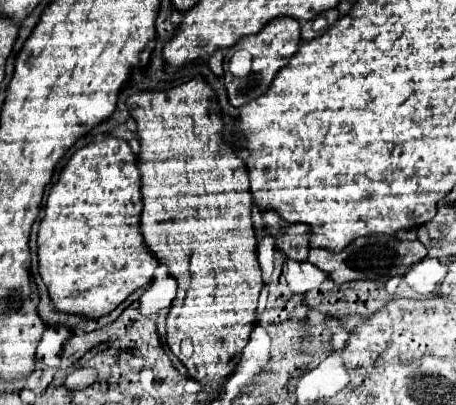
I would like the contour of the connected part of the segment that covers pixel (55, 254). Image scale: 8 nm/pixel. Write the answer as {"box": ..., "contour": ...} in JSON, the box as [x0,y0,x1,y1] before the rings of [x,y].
{"box":[38,135,158,317],"contour":[[[112,135],[102,141],[92,141],[78,149],[66,167],[60,171],[58,181],[50,189],[46,201],[46,215],[38,231],[38,271],[48,287],[56,311],[78,313],[86,317],[100,317],[116,309],[132,291],[152,281],[158,259],[146,251],[140,233],[140,171],[136,155],[124,139]]]}

